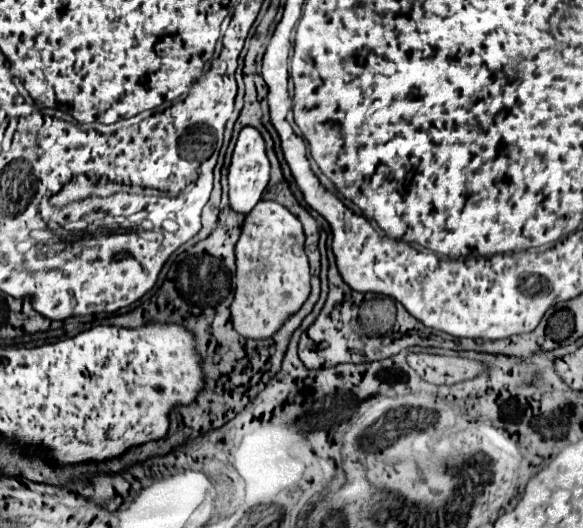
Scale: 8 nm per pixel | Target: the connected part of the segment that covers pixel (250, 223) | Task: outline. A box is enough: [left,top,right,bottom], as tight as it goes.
[230,200,310,338]

